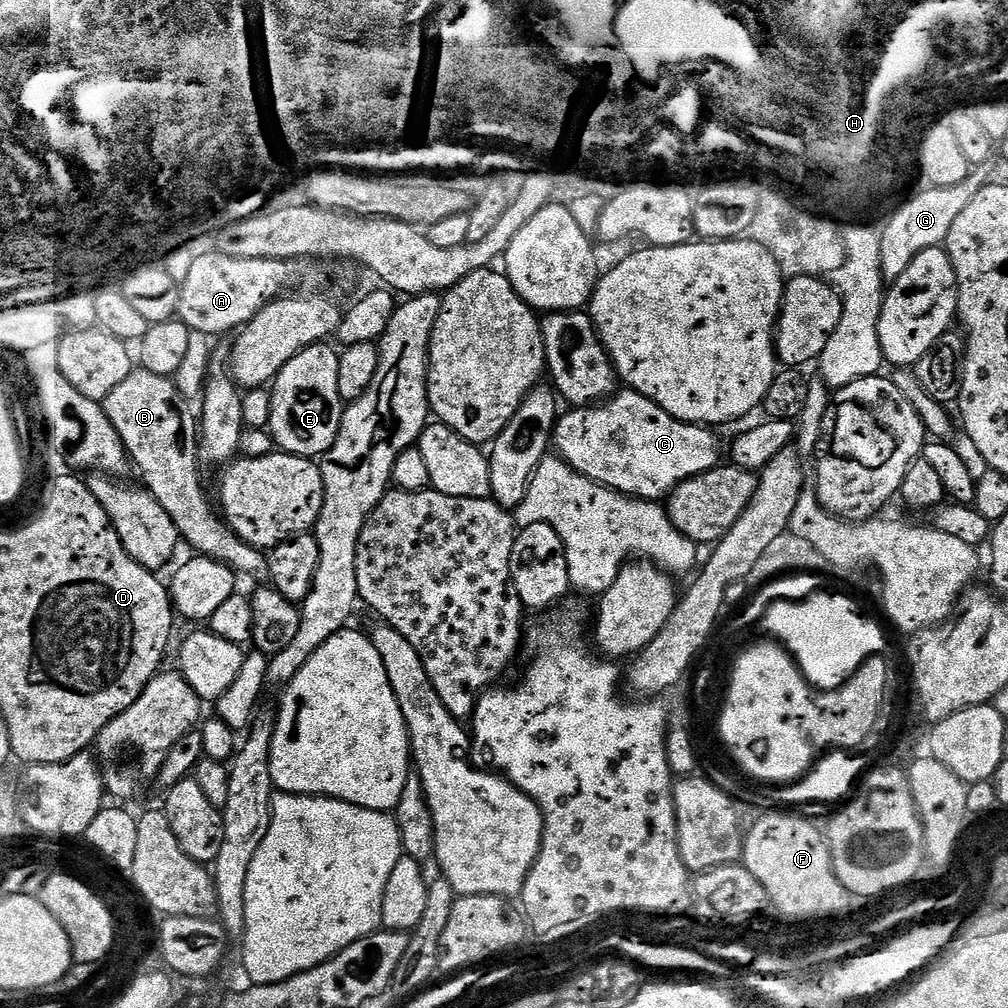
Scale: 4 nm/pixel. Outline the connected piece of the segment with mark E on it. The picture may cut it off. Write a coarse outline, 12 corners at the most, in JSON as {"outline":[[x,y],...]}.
{"outline":[[331,343],[304,348],[270,385],[275,447],[320,458],[346,404]]}

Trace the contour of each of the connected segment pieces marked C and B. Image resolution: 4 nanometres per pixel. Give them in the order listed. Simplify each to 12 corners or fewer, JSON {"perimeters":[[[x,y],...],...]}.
{"perimeters":[[[623,391],[557,419],[555,451],[660,502],[721,463],[711,427]],[[137,367],[102,407],[193,553],[263,577],[212,513],[198,420],[173,377]]]}

